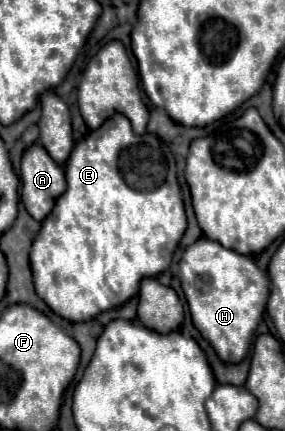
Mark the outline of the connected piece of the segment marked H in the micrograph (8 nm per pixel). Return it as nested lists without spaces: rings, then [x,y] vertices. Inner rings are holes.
[[[199,238],[187,246],[179,262],[179,280],[187,298],[191,318],[201,336],[229,364],[241,362],[251,346],[253,332],[261,320],[269,298],[269,278],[257,268],[253,258],[237,254],[215,240]]]

